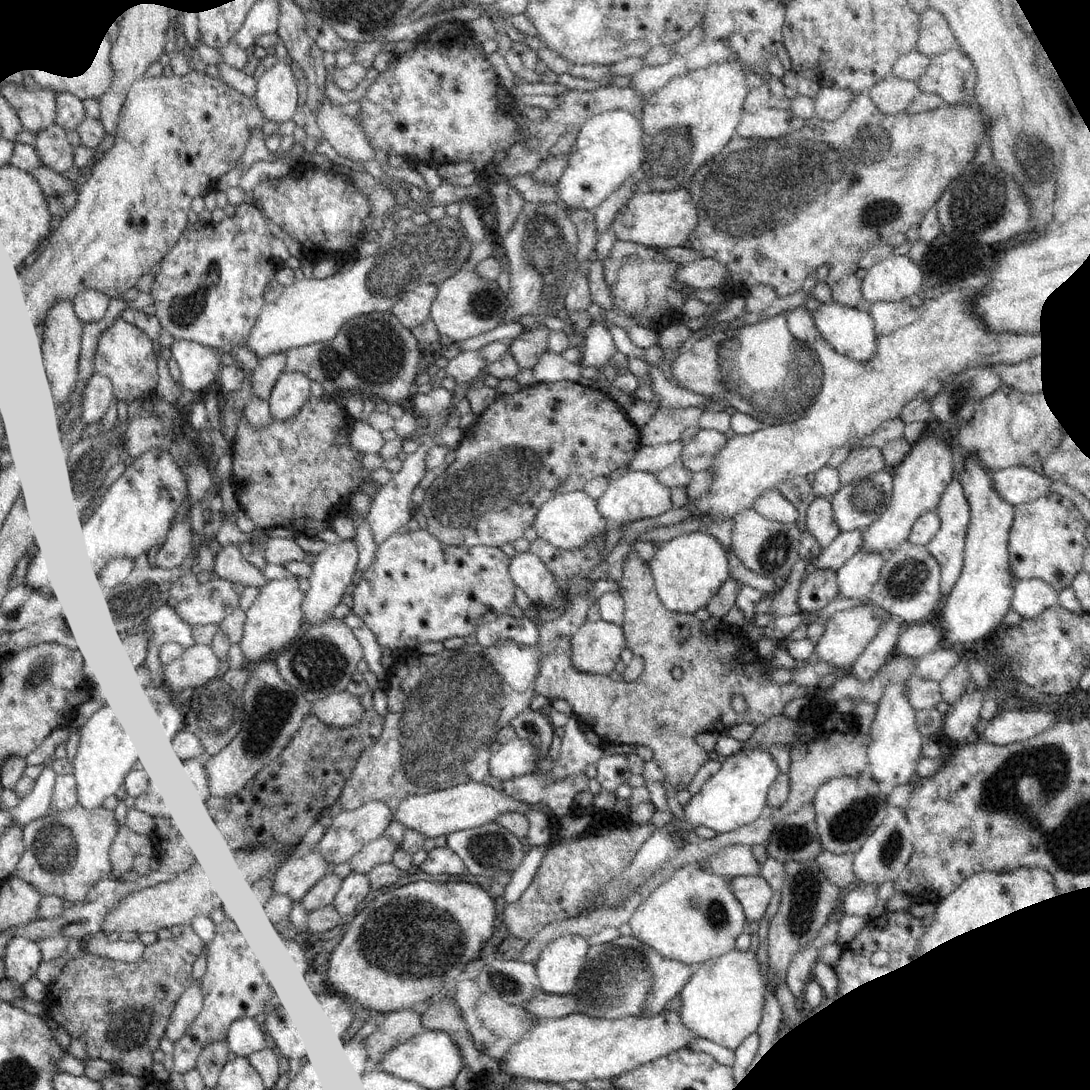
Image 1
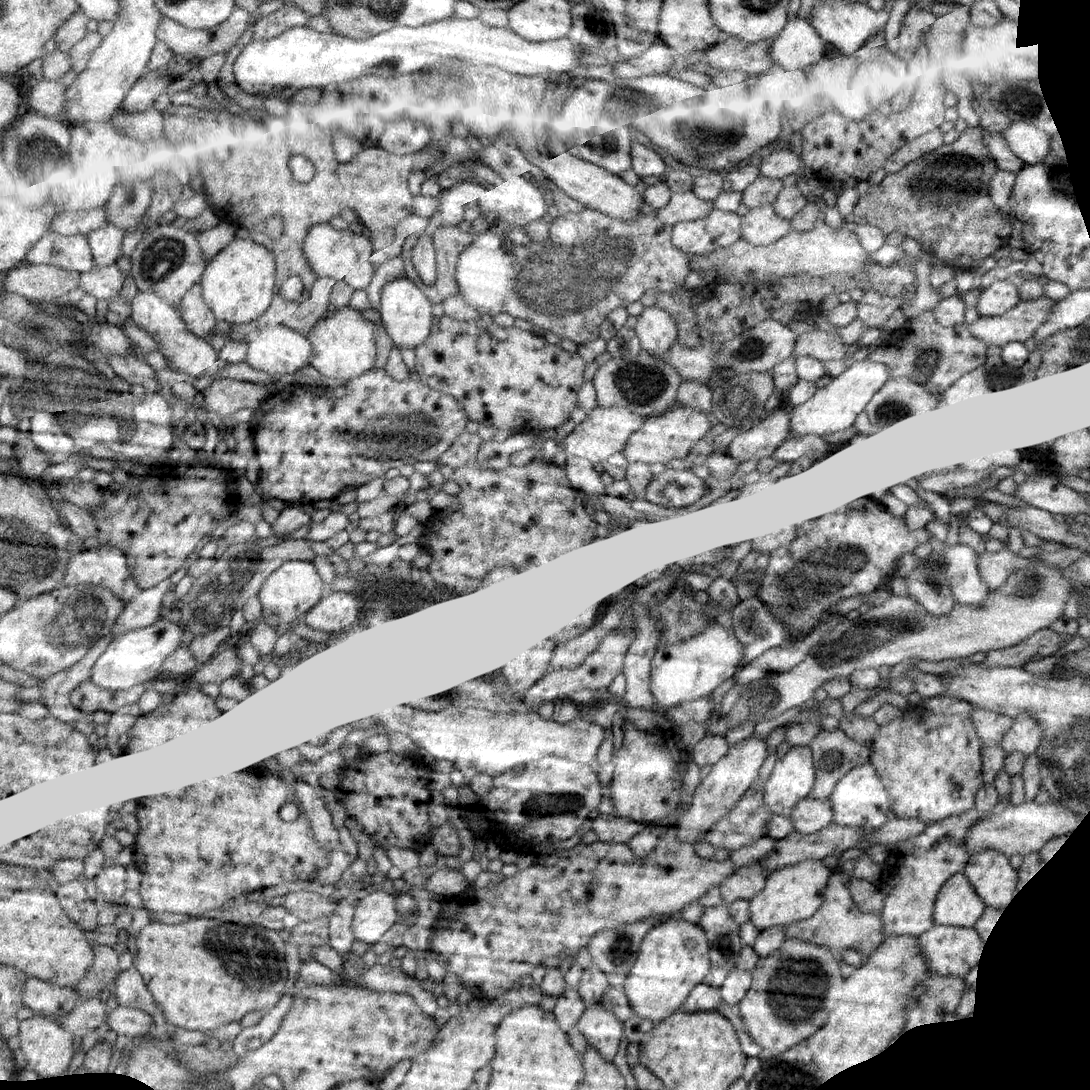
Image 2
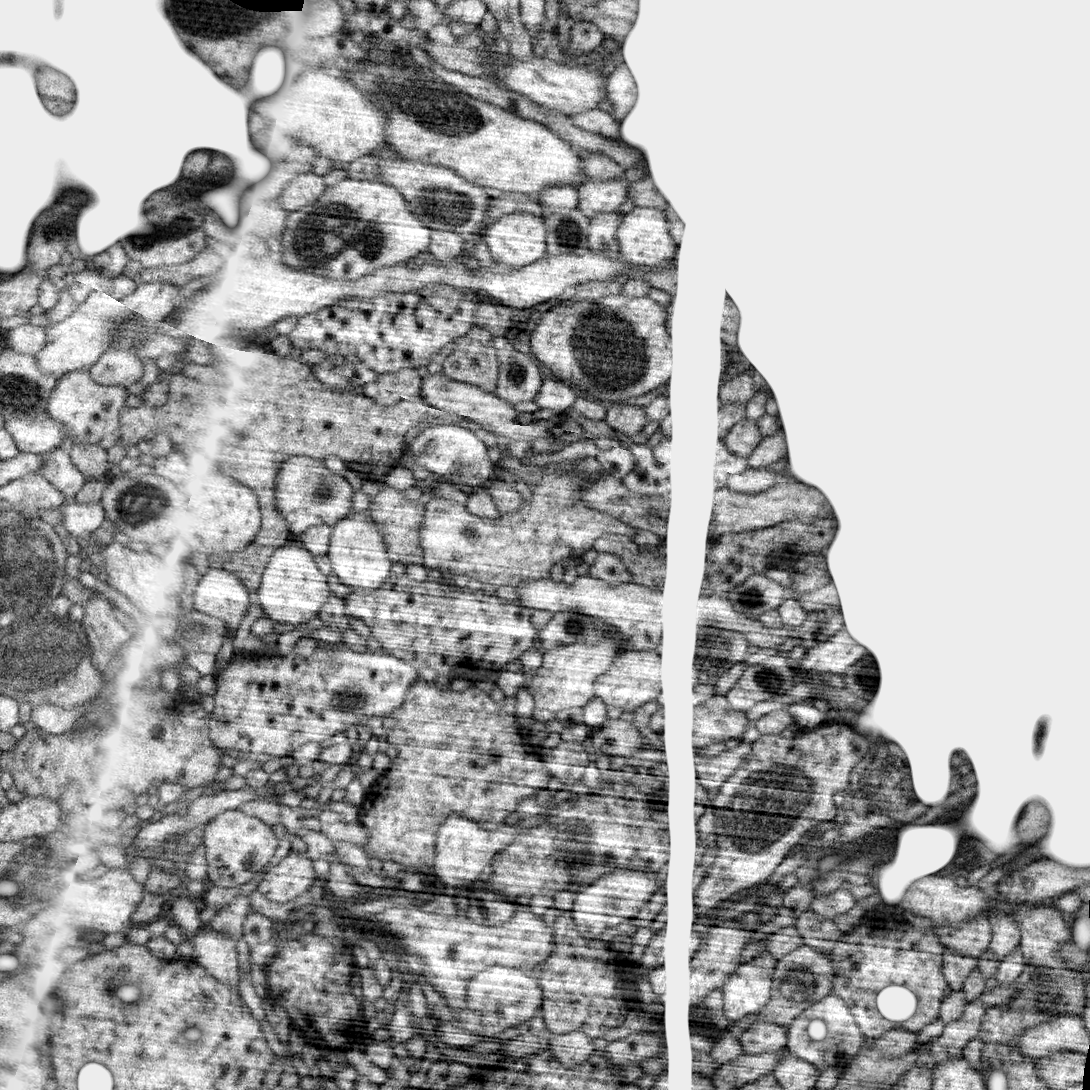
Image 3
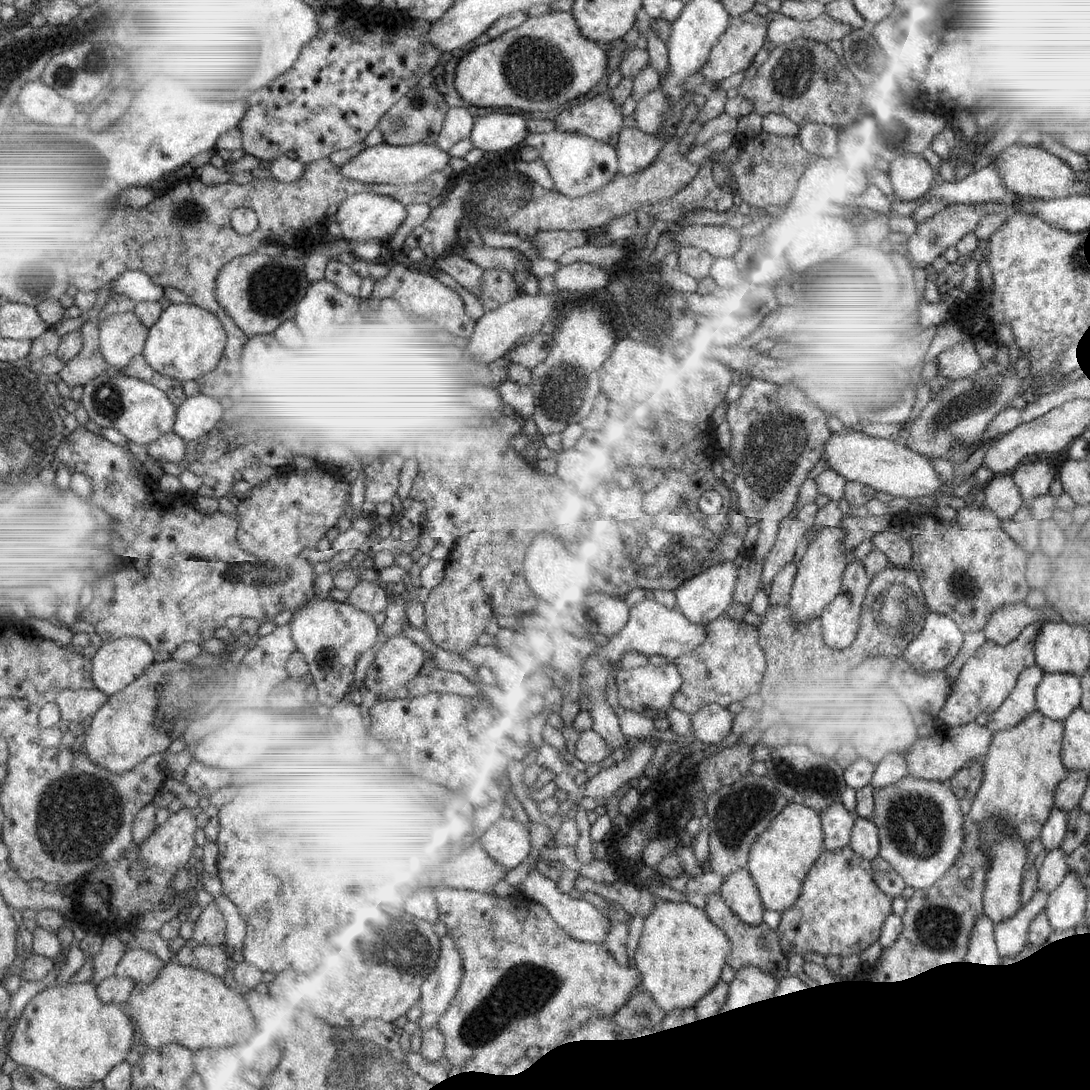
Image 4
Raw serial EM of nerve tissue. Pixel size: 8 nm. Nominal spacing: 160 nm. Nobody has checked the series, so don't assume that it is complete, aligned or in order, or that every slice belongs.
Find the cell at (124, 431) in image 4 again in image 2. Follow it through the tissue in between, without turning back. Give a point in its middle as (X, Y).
(184, 351)

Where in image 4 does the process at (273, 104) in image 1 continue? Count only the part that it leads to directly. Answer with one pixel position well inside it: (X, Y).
(509, 843)

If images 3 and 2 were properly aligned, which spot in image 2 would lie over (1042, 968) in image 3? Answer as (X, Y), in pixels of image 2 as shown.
(1071, 751)

